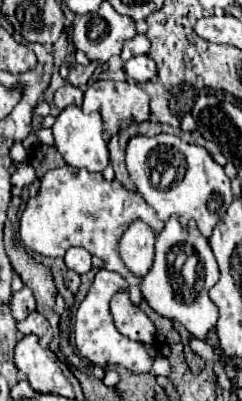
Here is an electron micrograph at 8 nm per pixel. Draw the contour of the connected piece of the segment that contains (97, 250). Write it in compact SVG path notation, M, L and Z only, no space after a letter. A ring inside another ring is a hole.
M65 165L61 169L47 171L41 179L39 193L29 199L21 215L21 239L25 247L47 257L63 257L69 247L85 247L91 255L103 259L103 268L119 273L129 283L131 301L139 303L143 299L139 291L139 283L143 279L131 275L131 271L123 267L117 250L122 234L137 219L147 223L156 233L165 226L139 191L133 193L125 189L117 179L105 181L101 173L89 173L87 169Z

